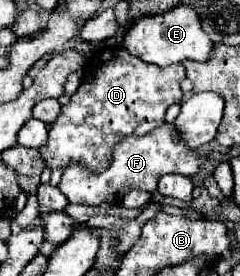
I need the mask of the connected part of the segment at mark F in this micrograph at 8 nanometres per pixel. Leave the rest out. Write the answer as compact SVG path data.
M161 125L143 137L123 137L115 149L111 167L101 175L95 175L81 165L69 165L67 169L63 169L63 177L57 187L69 199L69 203L81 203L93 207L103 201L121 203L125 193L131 189L143 189L153 193L157 189L159 177L165 173L181 173L193 177L199 171L199 161L201 161L199 153L193 151L177 135L173 125Z

